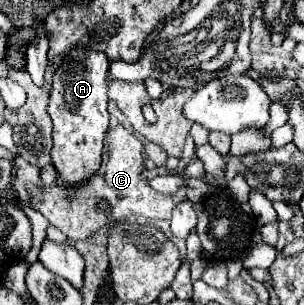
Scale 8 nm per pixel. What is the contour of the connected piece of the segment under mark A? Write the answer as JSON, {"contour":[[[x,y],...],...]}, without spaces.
{"contour":[[[74,48],[66,62],[56,70],[50,92],[50,118],[54,122],[54,146],[50,150],[58,180],[66,188],[86,184],[100,168],[102,142],[108,132],[108,56],[96,50]]]}

